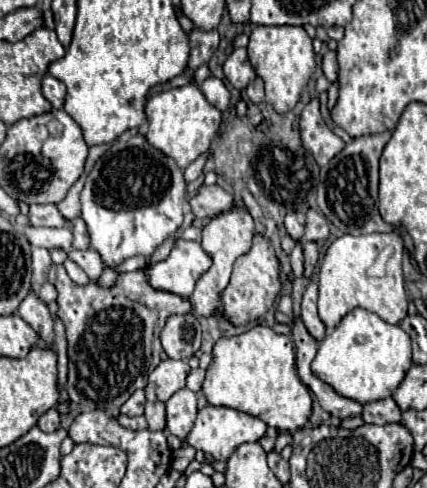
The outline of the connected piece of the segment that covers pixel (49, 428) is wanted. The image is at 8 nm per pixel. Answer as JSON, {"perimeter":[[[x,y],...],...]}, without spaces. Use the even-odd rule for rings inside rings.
{"perimeter":[[[49,409],[45,415],[41,415],[41,417],[39,417],[37,427],[39,427],[41,431],[45,431],[45,433],[53,433],[53,431],[57,431],[57,429],[61,427],[61,425],[59,425],[59,421],[61,421],[59,413],[57,413],[55,409]]]}

